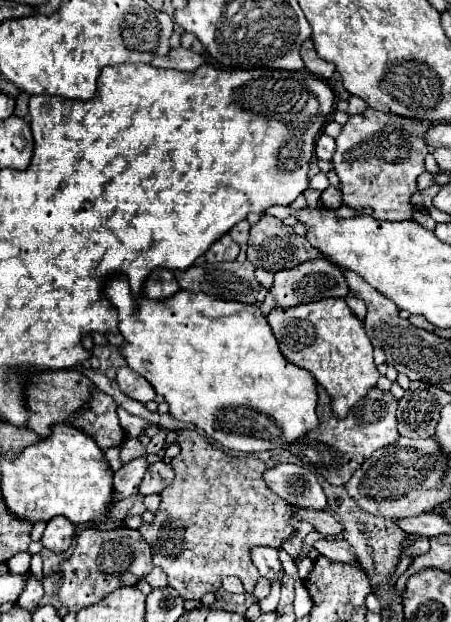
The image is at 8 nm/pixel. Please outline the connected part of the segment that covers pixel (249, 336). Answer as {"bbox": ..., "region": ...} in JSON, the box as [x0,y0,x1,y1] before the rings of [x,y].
{"bbox":[102,276,316,452],"region":[[[110,276],[102,294],[120,314],[124,344],[118,350],[126,358],[126,364],[154,386],[156,394],[168,402],[170,414],[180,422],[198,426],[224,448],[238,452],[286,448],[286,444],[316,428],[316,380],[312,380],[310,372],[302,372],[302,368],[294,368],[288,360],[282,360],[278,342],[258,306],[226,302],[188,290],[178,290],[166,300],[146,300],[144,294],[134,300],[124,276]]]}

